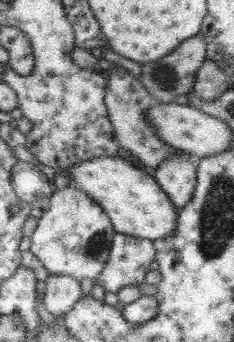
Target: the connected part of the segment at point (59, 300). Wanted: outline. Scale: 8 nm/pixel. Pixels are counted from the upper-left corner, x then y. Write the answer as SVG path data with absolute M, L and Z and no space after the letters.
M51 274L47 279L44 304L52 314L64 317L86 297L81 281L73 277Z

